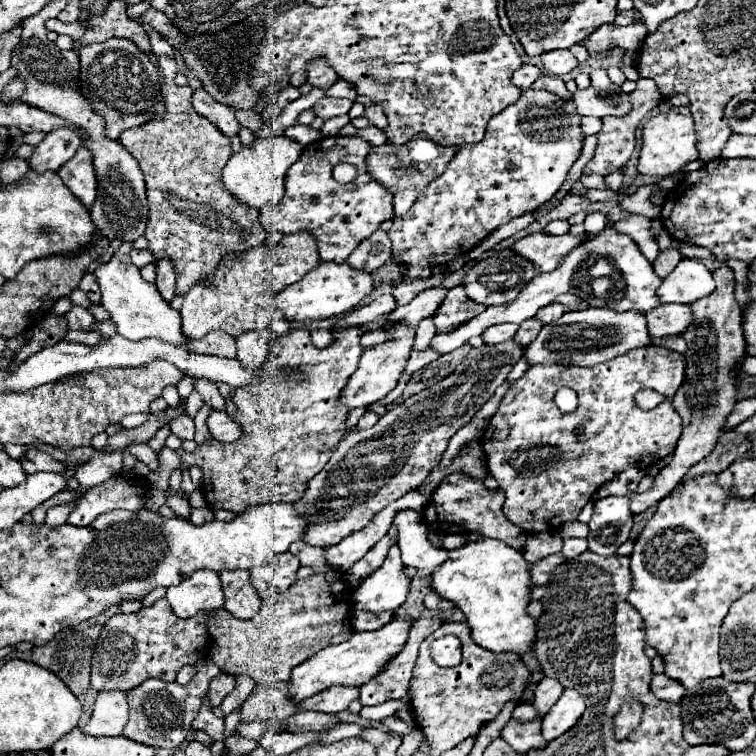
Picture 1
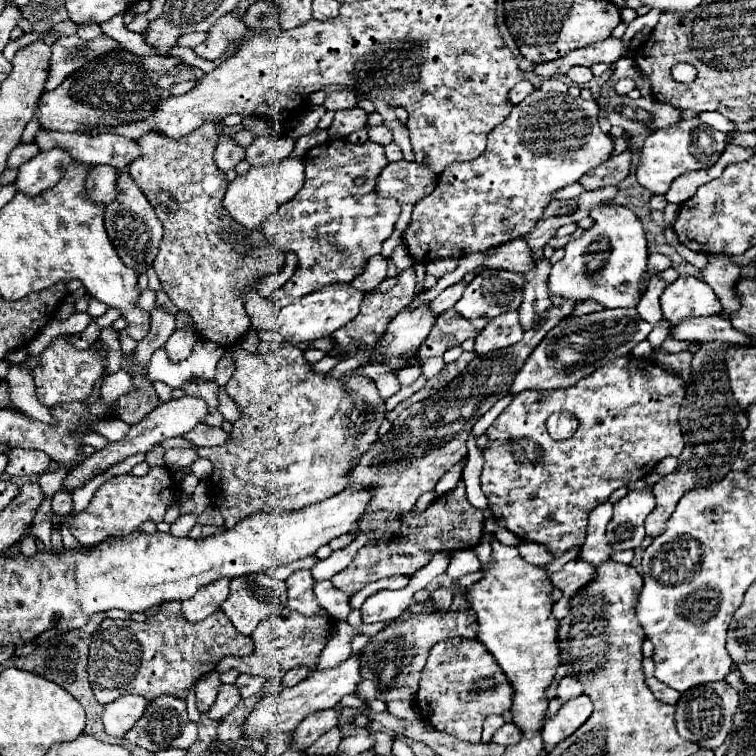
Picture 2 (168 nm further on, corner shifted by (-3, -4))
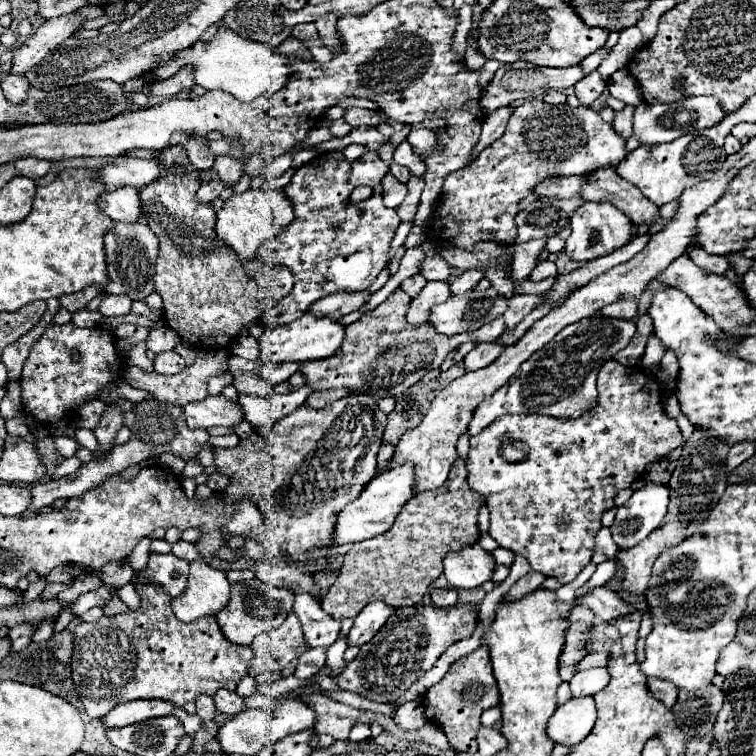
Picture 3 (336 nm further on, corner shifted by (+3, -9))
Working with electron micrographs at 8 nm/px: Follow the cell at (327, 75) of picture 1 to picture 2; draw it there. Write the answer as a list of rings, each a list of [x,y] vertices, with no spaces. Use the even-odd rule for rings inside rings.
[[[343,89],[343,91],[333,91],[333,93],[329,93],[323,105],[325,105],[327,109],[331,109],[331,111],[339,111],[339,109],[355,107],[355,105],[357,105],[357,99],[355,99],[355,93],[353,93],[353,91]]]

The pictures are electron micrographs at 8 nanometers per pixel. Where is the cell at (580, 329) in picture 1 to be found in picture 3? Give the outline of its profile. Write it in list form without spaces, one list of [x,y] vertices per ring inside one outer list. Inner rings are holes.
[[[593,316],[567,326],[563,334],[581,334],[581,346],[573,346],[571,338],[567,336],[557,336],[553,342],[549,342],[549,346],[537,350],[537,354],[527,358],[505,386],[487,396],[475,408],[467,432],[475,436],[505,414],[547,414],[557,418],[577,418],[593,410],[597,406],[595,380],[599,368],[629,344],[635,330],[637,328],[631,320],[615,320],[605,316],[601,316],[601,322]]]

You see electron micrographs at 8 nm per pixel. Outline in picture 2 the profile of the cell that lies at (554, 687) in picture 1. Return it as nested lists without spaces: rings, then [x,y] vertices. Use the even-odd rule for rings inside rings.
[[[563,677],[563,679],[559,681],[557,699],[559,699],[561,703],[565,703],[565,701],[569,701],[569,699],[575,699],[575,697],[579,697],[581,693],[583,693],[583,685],[581,685],[577,679],[573,679],[573,677]]]

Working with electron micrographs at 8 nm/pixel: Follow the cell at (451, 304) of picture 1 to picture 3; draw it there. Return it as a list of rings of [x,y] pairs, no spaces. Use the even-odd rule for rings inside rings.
[[[397,288],[379,308],[365,314],[363,322],[357,320],[345,330],[343,344],[339,346],[337,354],[333,354],[333,358],[299,364],[299,372],[305,376],[305,384],[315,392],[349,388],[351,394],[373,394],[373,398],[377,400],[387,396],[397,398],[405,388],[417,384],[427,370],[439,368],[445,356],[451,350],[455,350],[459,344],[493,342],[505,332],[505,320],[501,316],[481,326],[479,330],[471,330],[469,334],[457,334],[457,336],[445,338],[437,334],[429,324],[421,324],[421,326],[407,324],[405,314],[407,314],[409,302],[411,298],[401,288]],[[405,332],[411,332],[411,336],[405,336]]]

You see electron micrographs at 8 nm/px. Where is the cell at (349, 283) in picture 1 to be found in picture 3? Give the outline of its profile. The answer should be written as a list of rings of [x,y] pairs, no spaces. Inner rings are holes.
[[[309,312],[303,314],[297,322],[289,326],[279,326],[273,330],[265,330],[265,336],[259,340],[261,344],[261,362],[279,366],[285,362],[307,362],[307,360],[323,360],[337,352],[345,336],[345,328],[341,328],[331,318],[313,318]]]

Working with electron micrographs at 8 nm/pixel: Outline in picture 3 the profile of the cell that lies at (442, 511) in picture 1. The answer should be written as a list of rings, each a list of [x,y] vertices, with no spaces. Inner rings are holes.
[[[457,458],[450,473],[441,488],[419,492],[397,516],[397,522],[389,532],[379,534],[379,538],[353,544],[351,552],[343,558],[337,582],[331,586],[321,604],[329,616],[339,622],[343,618],[355,618],[361,608],[373,600],[383,600],[391,608],[419,604],[431,584],[443,574],[445,554],[471,546],[479,540],[477,514],[485,504],[485,498],[468,486],[465,460]],[[415,504],[429,504],[427,516],[423,514],[421,520],[415,520]]]

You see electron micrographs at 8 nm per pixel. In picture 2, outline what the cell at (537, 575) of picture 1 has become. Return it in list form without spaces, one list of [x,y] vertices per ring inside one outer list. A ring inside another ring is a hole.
[[[573,559],[569,563],[563,565],[563,569],[559,569],[557,573],[551,573],[549,579],[553,583],[553,587],[561,589],[563,595],[573,595],[575,591],[579,591],[591,577],[595,575],[595,567],[581,561],[581,559]]]

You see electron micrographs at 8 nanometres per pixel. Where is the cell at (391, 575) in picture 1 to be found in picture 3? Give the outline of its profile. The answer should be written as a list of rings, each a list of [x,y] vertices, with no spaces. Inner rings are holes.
[[[371,602],[369,606],[365,606],[361,610],[361,614],[355,618],[355,624],[353,624],[351,632],[349,632],[347,644],[349,646],[367,644],[379,632],[379,628],[387,622],[387,618],[393,612],[395,610],[389,610],[389,606],[385,606],[383,602]]]

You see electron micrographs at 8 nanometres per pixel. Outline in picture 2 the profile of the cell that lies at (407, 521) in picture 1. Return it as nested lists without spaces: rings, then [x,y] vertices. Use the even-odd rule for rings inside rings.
[[[459,549],[452,553],[450,563],[447,567],[447,575],[453,579],[459,579],[465,573],[479,571],[479,559],[475,557],[473,549]]]

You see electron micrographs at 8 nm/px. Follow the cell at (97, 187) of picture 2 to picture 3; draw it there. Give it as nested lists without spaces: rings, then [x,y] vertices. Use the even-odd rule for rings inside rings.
[[[125,186],[111,190],[101,196],[99,202],[101,210],[113,218],[115,222],[137,222],[141,218],[141,200],[139,200],[139,190]]]

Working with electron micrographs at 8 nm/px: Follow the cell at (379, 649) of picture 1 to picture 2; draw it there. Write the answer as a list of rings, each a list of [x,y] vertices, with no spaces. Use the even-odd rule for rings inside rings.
[[[353,653],[347,661],[339,663],[337,667],[331,669],[315,669],[311,671],[303,681],[299,681],[291,689],[283,689],[281,693],[273,693],[263,697],[247,721],[243,723],[243,735],[261,739],[265,733],[281,733],[281,731],[293,731],[307,715],[335,707],[343,695],[355,693],[361,683],[361,665],[359,665],[359,653]]]

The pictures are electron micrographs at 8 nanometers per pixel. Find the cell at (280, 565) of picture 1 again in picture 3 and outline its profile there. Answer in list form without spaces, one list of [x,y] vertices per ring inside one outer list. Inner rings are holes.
[[[305,592],[295,594],[293,612],[299,616],[299,620],[303,624],[305,642],[311,648],[315,648],[315,646],[329,648],[337,640],[341,624],[337,620],[329,618],[321,610],[321,604],[311,594],[305,594]]]

